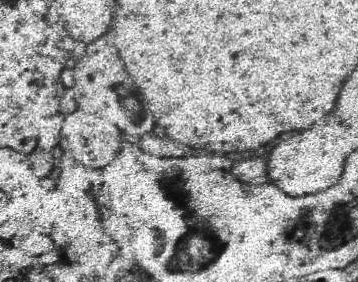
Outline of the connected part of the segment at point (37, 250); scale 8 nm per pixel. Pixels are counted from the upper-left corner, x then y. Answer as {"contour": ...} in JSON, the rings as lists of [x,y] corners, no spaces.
{"contour":[[[31,233],[29,237],[25,237],[21,241],[21,249],[27,255],[41,255],[41,253],[47,253],[53,249],[53,241],[43,233]]]}

